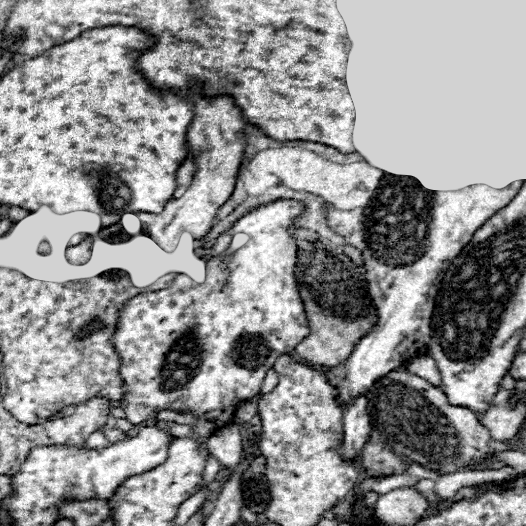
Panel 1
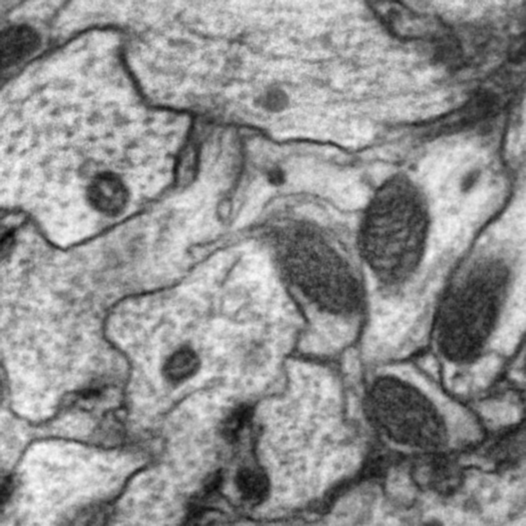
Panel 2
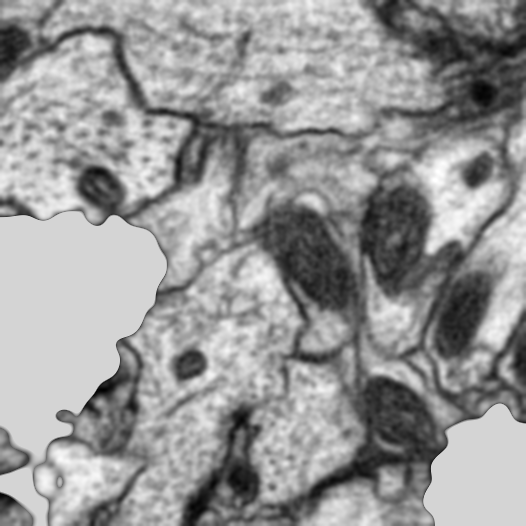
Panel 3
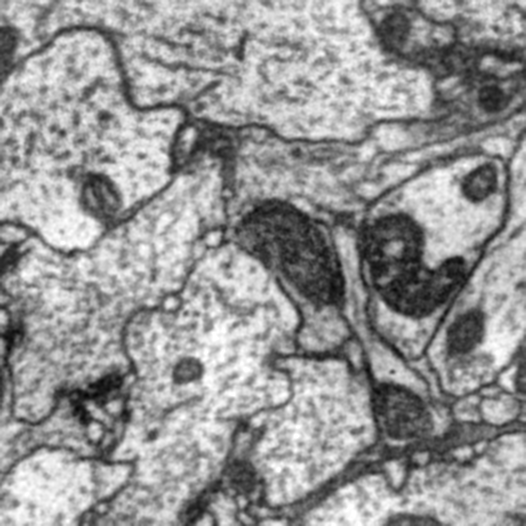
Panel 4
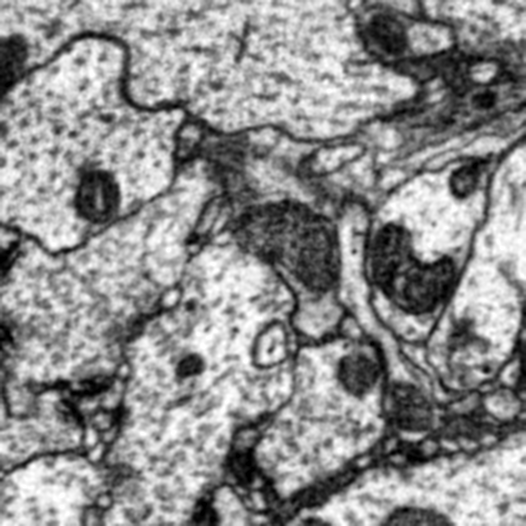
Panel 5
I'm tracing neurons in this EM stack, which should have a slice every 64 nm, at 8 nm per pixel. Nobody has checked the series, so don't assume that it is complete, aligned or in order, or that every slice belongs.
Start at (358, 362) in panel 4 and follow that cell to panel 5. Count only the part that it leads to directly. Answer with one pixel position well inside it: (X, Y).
(350, 328)

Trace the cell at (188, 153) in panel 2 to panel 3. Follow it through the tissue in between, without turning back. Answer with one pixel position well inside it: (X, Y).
(190, 162)

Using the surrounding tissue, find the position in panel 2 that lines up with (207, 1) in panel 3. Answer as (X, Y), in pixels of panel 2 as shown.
(200, 0)

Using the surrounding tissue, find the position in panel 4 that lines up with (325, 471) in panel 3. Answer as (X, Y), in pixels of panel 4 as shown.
(336, 472)

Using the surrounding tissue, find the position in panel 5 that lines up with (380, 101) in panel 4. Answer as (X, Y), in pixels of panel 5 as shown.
(374, 101)

